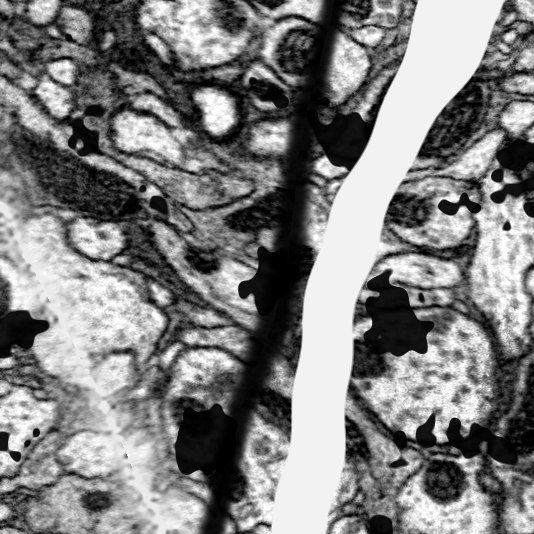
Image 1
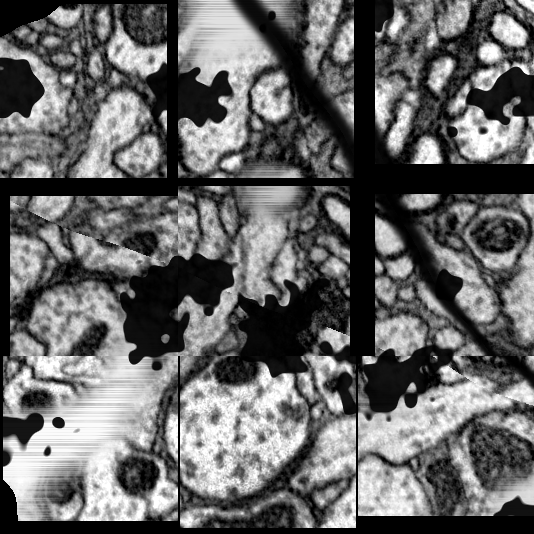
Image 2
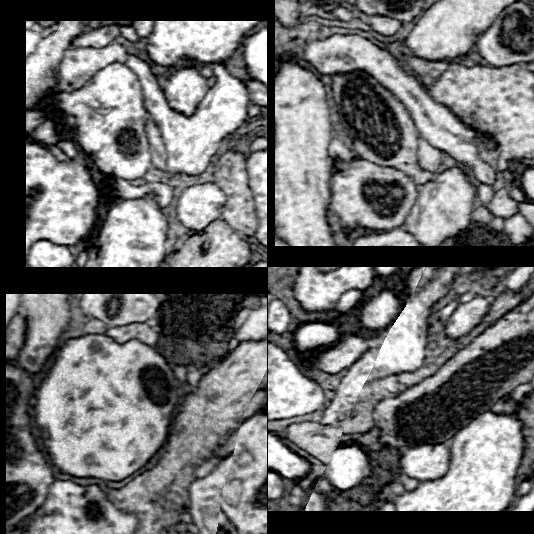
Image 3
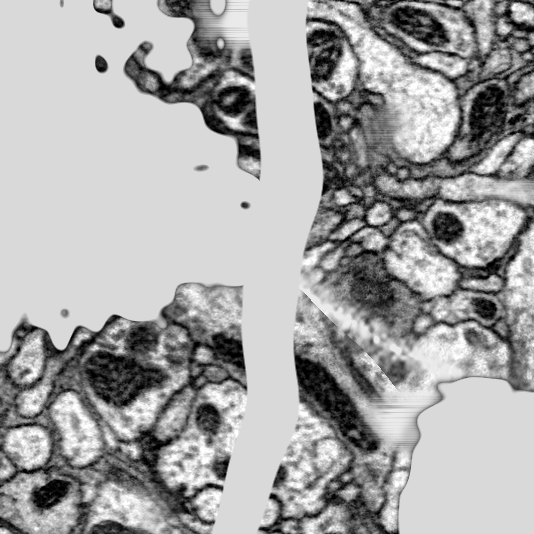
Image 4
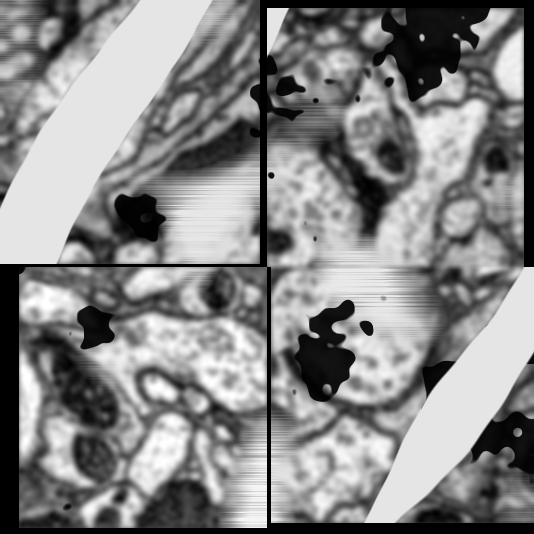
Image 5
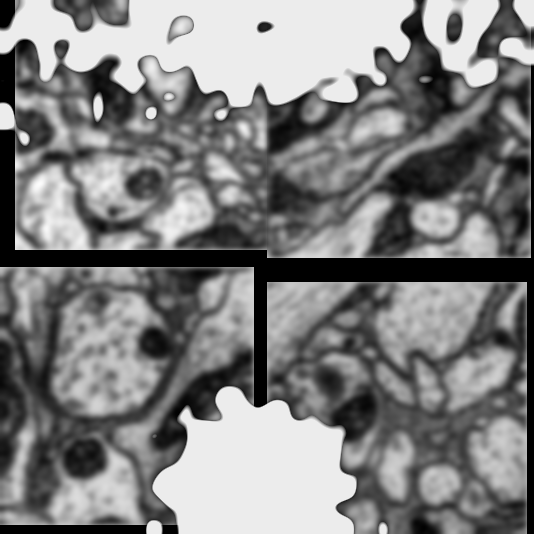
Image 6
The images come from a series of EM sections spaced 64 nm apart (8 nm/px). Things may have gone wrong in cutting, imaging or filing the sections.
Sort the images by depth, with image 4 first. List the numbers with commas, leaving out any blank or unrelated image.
4, 6, 1, 2, 3, 5

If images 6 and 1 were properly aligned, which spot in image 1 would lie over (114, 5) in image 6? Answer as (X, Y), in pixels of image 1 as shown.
(393, 22)

